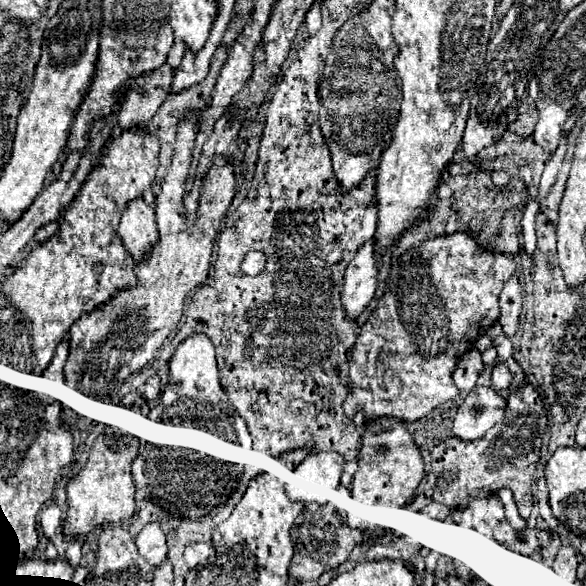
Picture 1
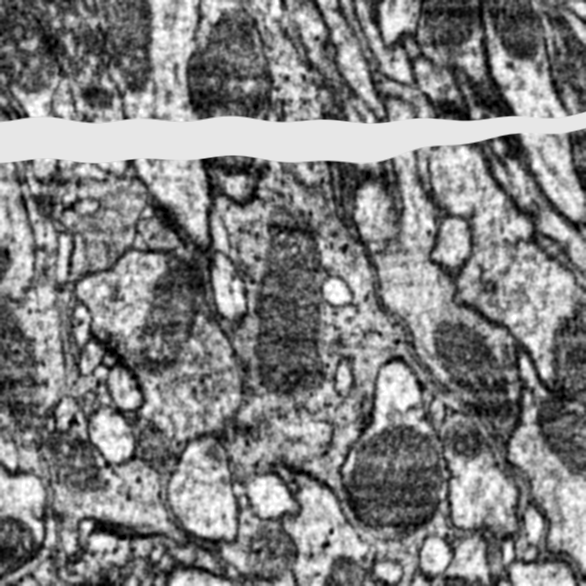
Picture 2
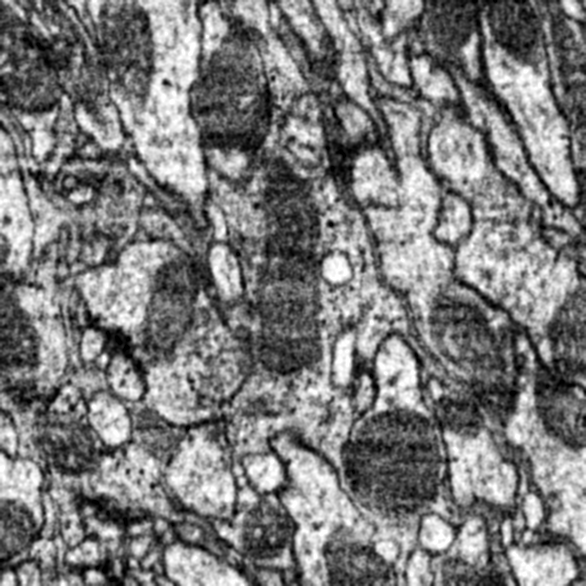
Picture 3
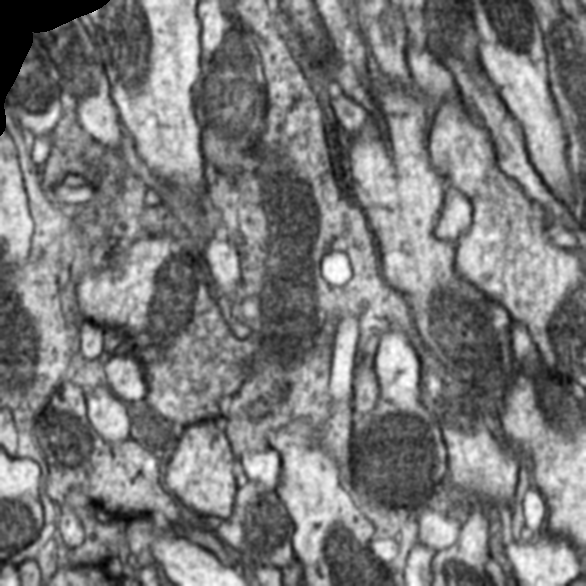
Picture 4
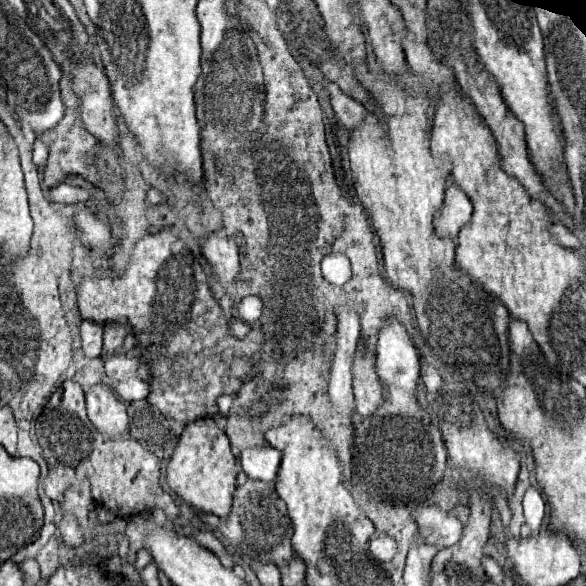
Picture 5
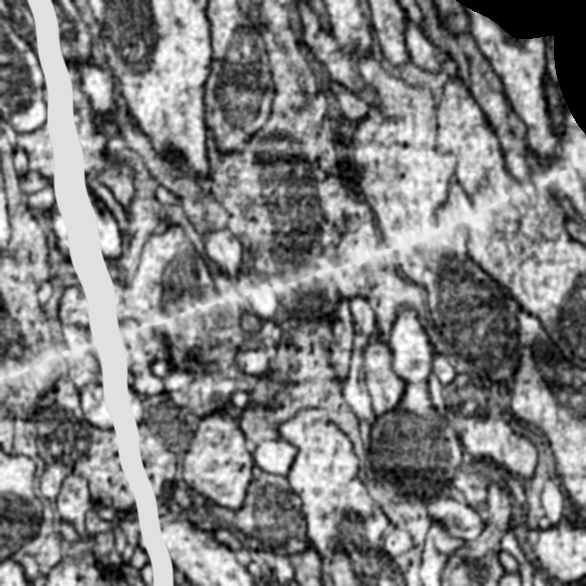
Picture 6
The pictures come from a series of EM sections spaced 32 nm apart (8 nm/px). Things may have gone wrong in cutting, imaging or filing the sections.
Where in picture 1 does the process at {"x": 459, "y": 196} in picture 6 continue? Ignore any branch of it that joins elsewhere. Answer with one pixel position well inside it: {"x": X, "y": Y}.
{"x": 137, "y": 227}

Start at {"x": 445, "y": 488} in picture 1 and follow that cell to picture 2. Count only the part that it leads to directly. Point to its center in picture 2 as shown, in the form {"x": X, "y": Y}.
{"x": 84, "y": 485}

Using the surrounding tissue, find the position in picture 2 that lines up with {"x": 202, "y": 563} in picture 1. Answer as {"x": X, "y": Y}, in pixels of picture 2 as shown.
{"x": 383, "y": 583}

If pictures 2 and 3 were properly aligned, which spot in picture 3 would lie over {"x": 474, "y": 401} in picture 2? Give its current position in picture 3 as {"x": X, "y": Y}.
{"x": 473, "y": 385}

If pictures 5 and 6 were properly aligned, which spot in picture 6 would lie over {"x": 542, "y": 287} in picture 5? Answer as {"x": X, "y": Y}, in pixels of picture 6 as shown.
{"x": 553, "y": 283}

